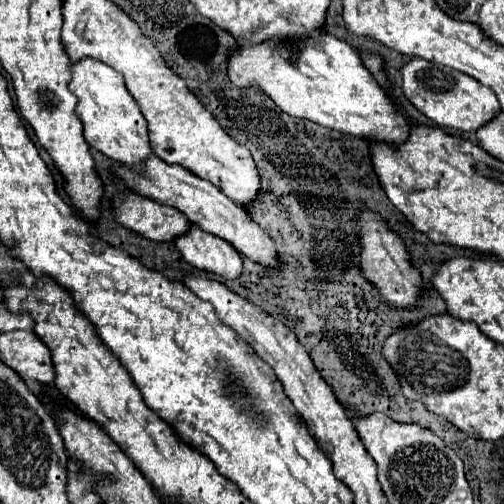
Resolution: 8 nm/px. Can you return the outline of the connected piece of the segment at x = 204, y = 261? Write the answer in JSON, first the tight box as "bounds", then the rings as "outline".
{"bounds":[176,226,242,280],"outline":[[[192,226],[186,236],[176,238],[176,248],[182,258],[198,270],[212,272],[228,280],[236,280],[242,274],[240,254],[228,242],[206,234],[198,226]]]}

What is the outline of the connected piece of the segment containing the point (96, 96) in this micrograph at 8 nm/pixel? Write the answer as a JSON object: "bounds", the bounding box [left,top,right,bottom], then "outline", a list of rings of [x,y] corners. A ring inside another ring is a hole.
{"bounds":[70,58,152,172],"outline":[[[84,58],[78,64],[72,64],[72,82],[70,90],[78,98],[76,112],[84,124],[84,138],[86,142],[108,156],[110,160],[116,160],[134,172],[142,172],[142,164],[148,156],[152,156],[150,138],[148,138],[148,124],[144,116],[140,114],[136,100],[130,96],[130,92],[124,86],[124,78],[120,72],[112,70],[110,66],[96,62],[92,58]]]}

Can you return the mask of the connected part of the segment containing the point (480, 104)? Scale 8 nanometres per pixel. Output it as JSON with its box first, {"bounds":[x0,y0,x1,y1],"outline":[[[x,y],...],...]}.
{"bounds":[402,58,502,132],"outline":[[[412,58],[410,62],[404,64],[402,78],[404,78],[402,88],[404,88],[406,98],[426,118],[430,118],[434,124],[442,128],[458,128],[464,132],[474,132],[502,112],[500,102],[496,94],[492,94],[492,90],[488,90],[486,86],[482,86],[468,74],[456,72],[452,68],[436,66],[422,58]]]}

